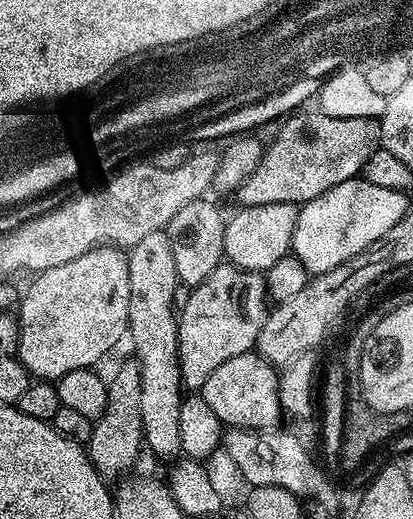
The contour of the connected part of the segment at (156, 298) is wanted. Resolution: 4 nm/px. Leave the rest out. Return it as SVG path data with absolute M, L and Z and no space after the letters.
M167 230L155 231L138 245L134 245L127 252L128 276L130 277L130 317L128 318L128 335L132 339L134 358L140 365L142 377L142 429L147 450L152 450L160 459L175 460L181 454L180 434L178 430L178 416L182 410L185 392L180 381L180 362L178 361L178 311L172 306L174 301L174 287L178 280L174 269L174 249L168 239Z

